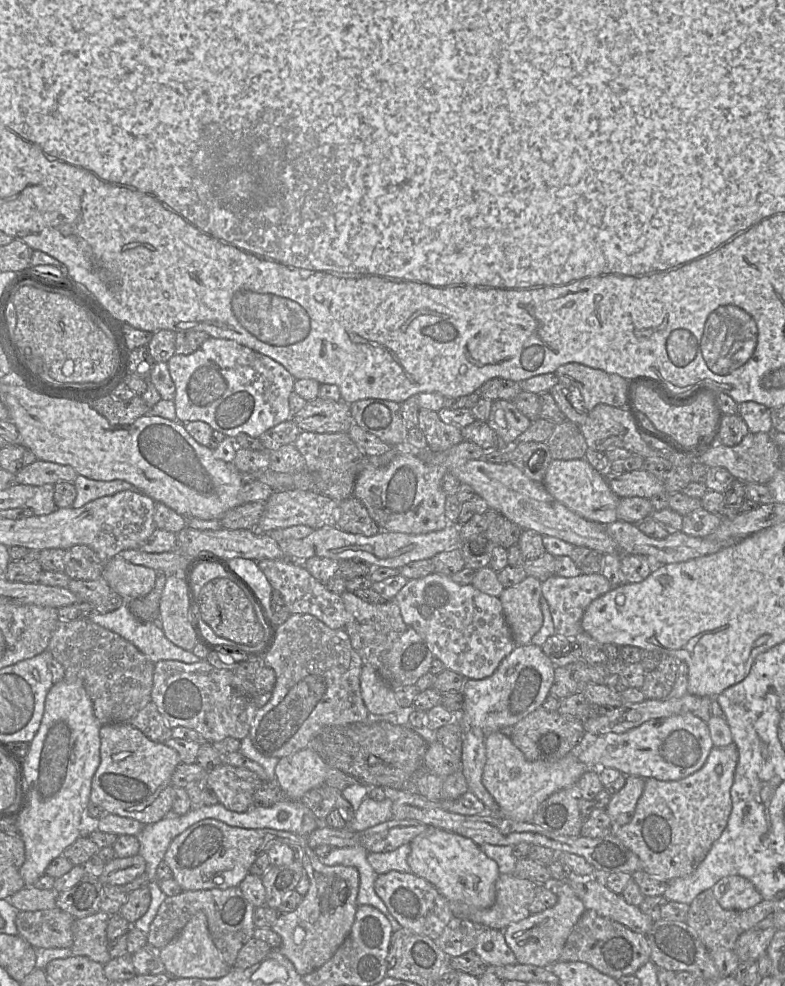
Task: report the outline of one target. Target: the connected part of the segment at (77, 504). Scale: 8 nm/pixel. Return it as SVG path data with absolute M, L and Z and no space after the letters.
M77 475L73 483L76 488L76 498L72 505L74 508L80 508L97 498L124 490L138 491L133 485L123 480L98 481Z

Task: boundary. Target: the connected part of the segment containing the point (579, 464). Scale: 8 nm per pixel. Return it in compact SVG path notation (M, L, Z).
M583 459L552 460L543 479L546 490L561 504L580 517L599 524L611 524L618 520L619 498L609 487L605 472L594 469Z

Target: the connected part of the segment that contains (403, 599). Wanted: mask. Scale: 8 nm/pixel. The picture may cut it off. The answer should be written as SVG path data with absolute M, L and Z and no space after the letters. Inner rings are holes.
M434 572L423 578L408 580L393 600L399 606L403 621L421 635L434 658L439 659L446 669L467 679L480 680L491 676L517 646L505 620L499 597L485 594L472 584L460 585L450 576Z

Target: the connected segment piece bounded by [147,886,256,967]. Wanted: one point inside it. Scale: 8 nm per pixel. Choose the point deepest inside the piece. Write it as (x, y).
(229, 913)

